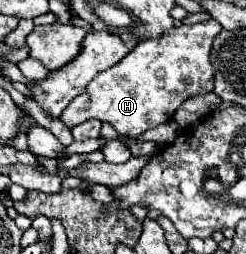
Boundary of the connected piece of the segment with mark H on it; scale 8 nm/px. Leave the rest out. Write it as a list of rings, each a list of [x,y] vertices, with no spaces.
[[[210,17],[204,23],[174,27],[166,31],[162,39],[140,41],[118,65],[98,73],[86,91],[68,103],[60,121],[68,129],[88,119],[108,121],[120,135],[128,135],[132,139],[142,131],[172,121],[176,109],[186,97],[212,91],[214,69],[208,57],[212,41],[220,31],[220,23]]]

